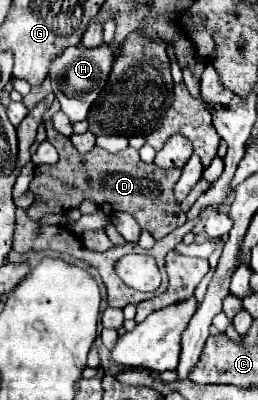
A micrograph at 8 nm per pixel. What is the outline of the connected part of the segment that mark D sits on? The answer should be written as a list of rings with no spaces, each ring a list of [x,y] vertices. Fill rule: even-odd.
[[[46,120],[44,124],[48,132],[48,142],[58,150],[60,160],[54,166],[36,166],[34,180],[30,182],[30,190],[34,192],[36,200],[26,210],[28,218],[40,220],[46,214],[66,214],[78,208],[84,200],[90,200],[98,208],[102,208],[102,212],[106,212],[108,216],[114,212],[132,214],[140,224],[140,228],[150,232],[154,240],[164,238],[168,232],[186,222],[186,214],[174,202],[172,192],[174,184],[180,178],[178,168],[162,170],[154,164],[144,164],[138,156],[138,150],[132,146],[128,146],[118,154],[110,154],[94,146],[90,152],[80,156],[78,150],[72,146],[70,138],[56,132],[50,120]]]

